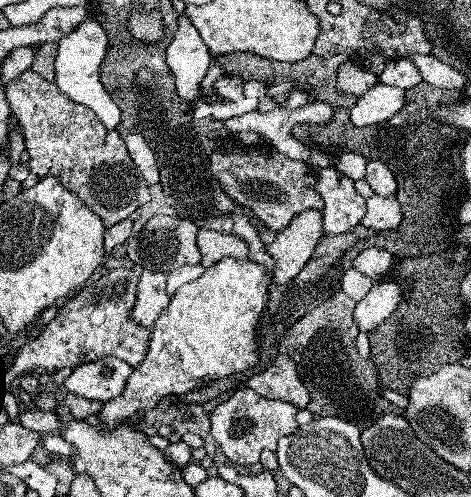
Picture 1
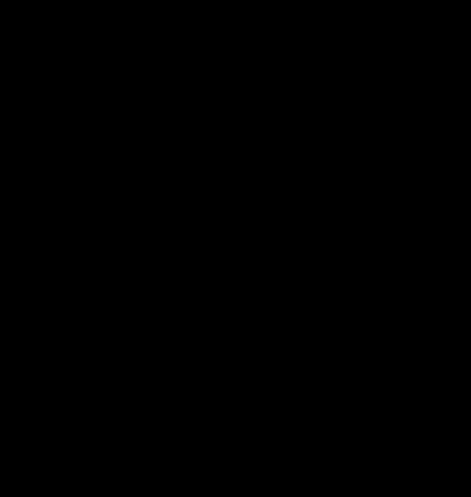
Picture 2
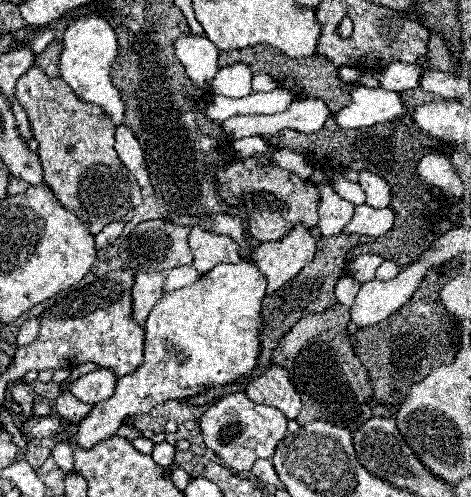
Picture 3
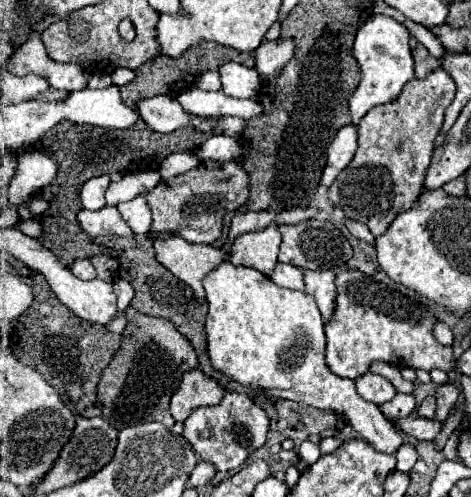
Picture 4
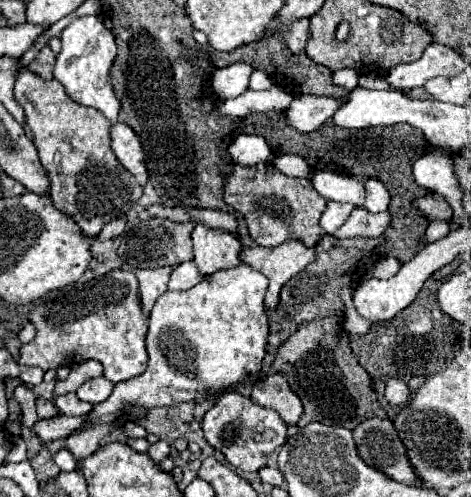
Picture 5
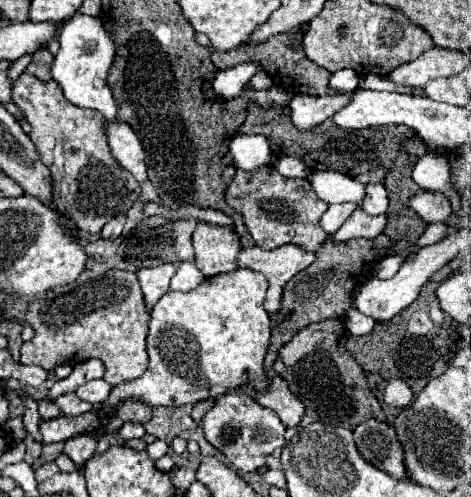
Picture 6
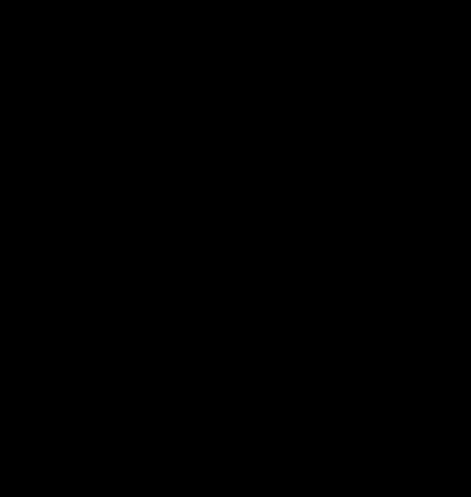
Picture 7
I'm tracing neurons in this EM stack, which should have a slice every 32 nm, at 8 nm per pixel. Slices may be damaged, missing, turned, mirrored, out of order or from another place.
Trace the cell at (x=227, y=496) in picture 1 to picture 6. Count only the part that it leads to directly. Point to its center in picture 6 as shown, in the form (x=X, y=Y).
(x=199, y=496)

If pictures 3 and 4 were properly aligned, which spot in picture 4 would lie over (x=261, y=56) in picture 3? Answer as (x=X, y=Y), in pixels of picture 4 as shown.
(x=209, y=56)

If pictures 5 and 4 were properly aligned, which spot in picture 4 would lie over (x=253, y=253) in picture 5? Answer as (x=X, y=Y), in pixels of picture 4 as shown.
(x=217, y=253)

